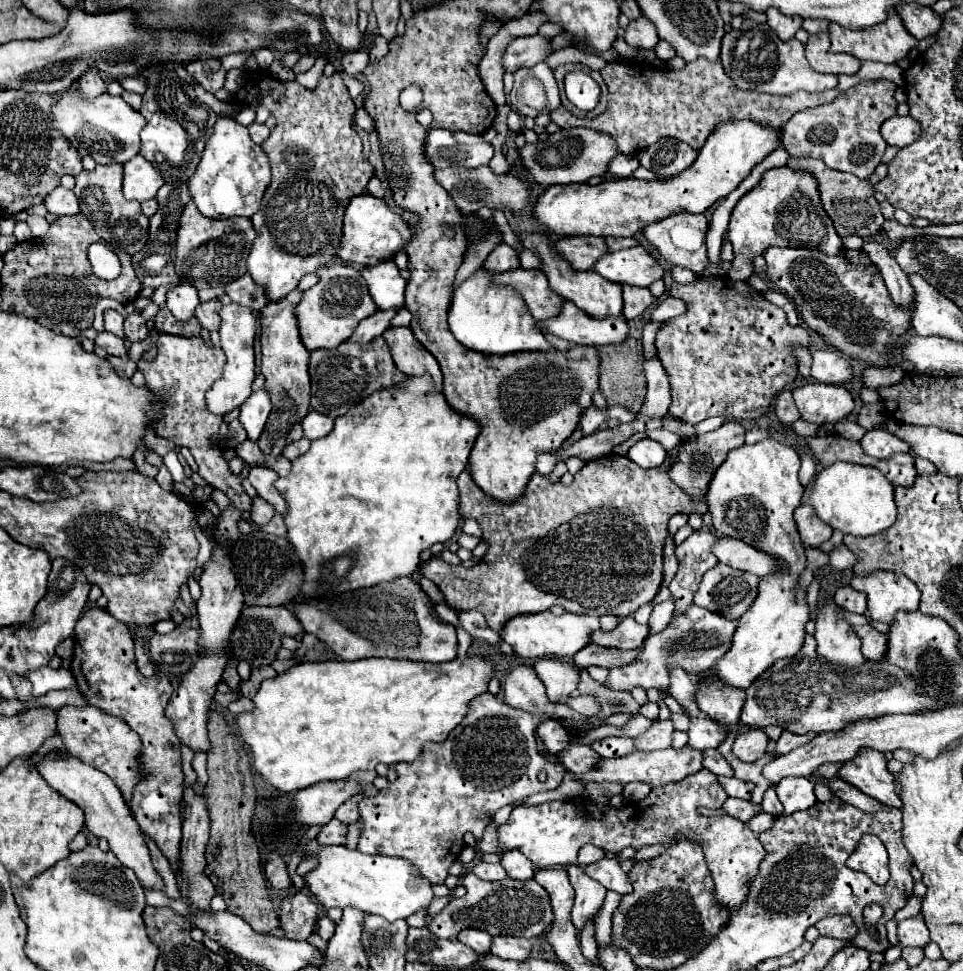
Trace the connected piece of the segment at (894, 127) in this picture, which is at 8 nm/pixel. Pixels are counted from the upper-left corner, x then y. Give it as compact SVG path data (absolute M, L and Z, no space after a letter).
M893 116L883 122L881 136L889 146L905 148L921 136L921 124L911 116Z

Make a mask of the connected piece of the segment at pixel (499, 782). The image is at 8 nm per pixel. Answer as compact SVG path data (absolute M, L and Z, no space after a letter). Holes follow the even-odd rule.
M489 692L477 696L471 702L465 720L447 736L445 742L425 744L423 754L413 762L397 762L397 780L389 782L389 786L385 790L379 790L377 796L363 798L359 802L359 822L363 824L363 828L357 850L365 854L385 854L413 860L413 864L431 884L443 884L449 876L451 864L459 858L465 846L465 832L473 832L475 840L481 842L485 826L491 822L499 808L513 804L519 798L555 790L559 786L565 768L561 764L547 762L537 752L535 728L543 720L547 718L517 710ZM539 772L547 774L545 782L539 782Z

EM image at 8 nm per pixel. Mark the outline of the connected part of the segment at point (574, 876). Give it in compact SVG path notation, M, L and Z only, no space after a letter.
M575 864L569 866L567 874L575 890L575 904L571 910L571 918L575 928L581 932L583 926L587 926L587 922L599 914L607 890L599 882L589 880L589 876L581 866L575 866Z

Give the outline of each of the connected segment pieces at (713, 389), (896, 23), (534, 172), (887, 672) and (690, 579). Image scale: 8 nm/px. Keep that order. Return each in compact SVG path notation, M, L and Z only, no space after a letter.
M699 278L699 280L691 282L691 284L677 284L675 282L673 288L671 288L671 296L685 300L687 312L683 316L677 316L677 318L665 322L665 326L657 332L657 342L655 342L659 360L663 362L663 368L665 368L667 376L669 376L669 384L671 384L671 406L669 406L669 414L675 416L675 418L679 418L679 420L683 420L683 422L687 422L687 424L697 424L697 422L701 422L705 418L711 418L711 416L733 418L733 420L755 420L755 418L767 414L767 410L771 406L771 400L781 390L785 390L789 384L793 384L795 378L797 378L797 364L793 362L793 354L789 354L789 350L795 344L809 346L809 334L807 334L807 330L801 328L801 326L789 326L785 312L779 306L767 302L763 298L763 294L757 292L757 290L753 290L747 282L733 282L729 278L715 278L715 280L709 280L709 282L705 278Z
M889 10L889 18L885 22L871 26L871 28L863 28L863 30L849 30L839 24L831 24L829 38L831 38L833 52L845 52L859 60L873 60L873 62L885 62L885 64L899 62L919 44L917 38L913 38L909 32L905 32L905 26L901 26L901 18L897 18L895 10Z
M567 128L549 136L549 140L539 140L535 144L525 144L519 148L519 158L529 176L541 186L553 184L573 184L587 182L591 176L603 176L607 172L609 160L619 154L613 146L613 138L607 134L587 130L587 128Z
M807 636L801 652L793 658L781 658L773 662L769 670L765 670L747 690L747 700L741 710L741 724L763 728L767 724L779 724L785 730L793 734L807 734L807 732L827 732L827 730L841 730L843 726L865 720L865 718L881 718L887 714L919 714L927 710L935 710L945 704L945 698L939 700L935 696L929 696L921 682L915 682L903 668L891 664L891 662L871 662L865 660L859 666L841 666L827 662L825 658L817 656L815 652L815 638Z
M709 528L693 530L693 534L675 546L675 556L679 560L679 570L669 584L669 592L675 602L673 618L685 614L693 606L693 596L699 588L703 574L717 564L717 558L711 552L717 536Z

